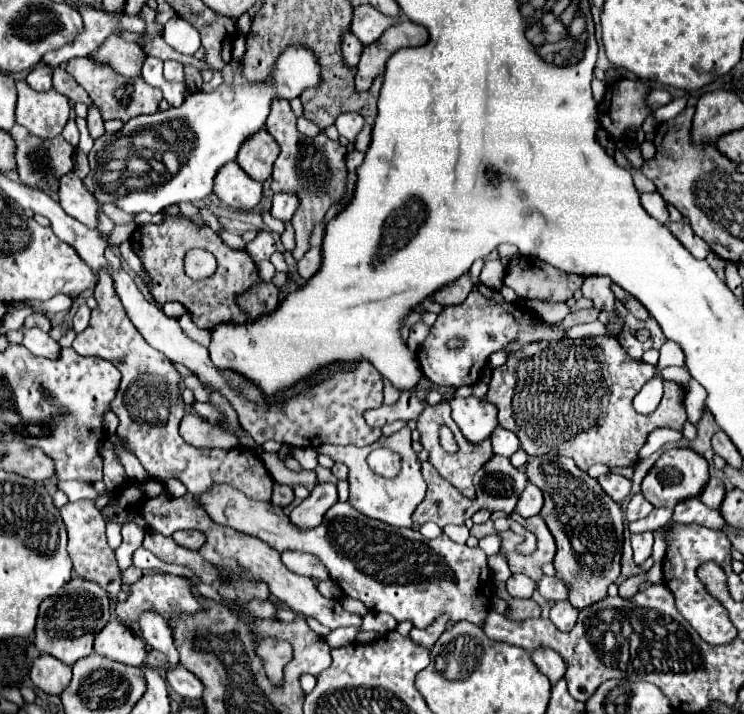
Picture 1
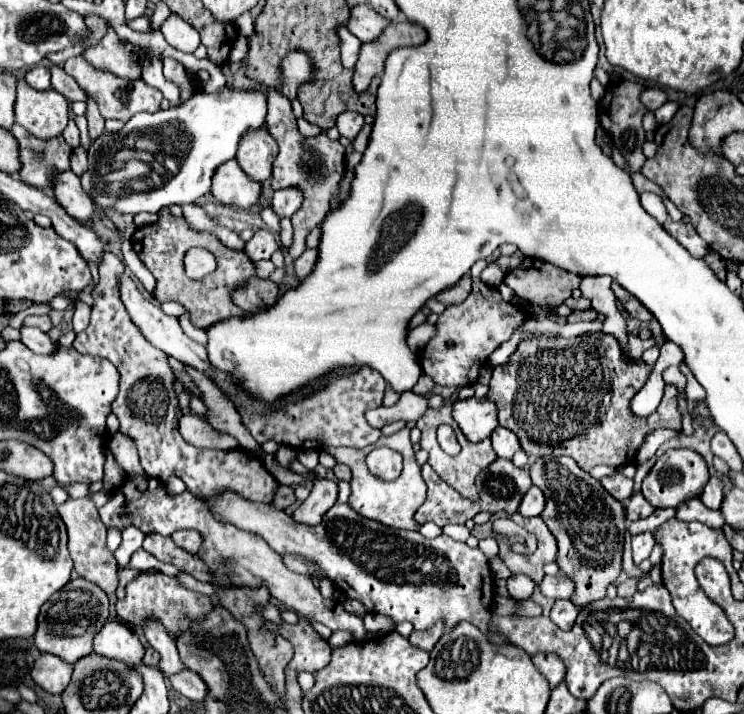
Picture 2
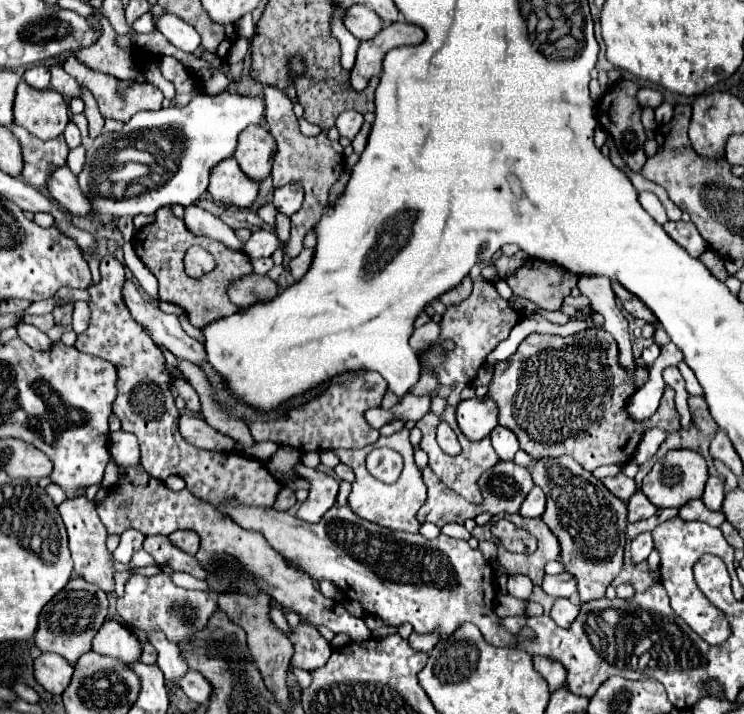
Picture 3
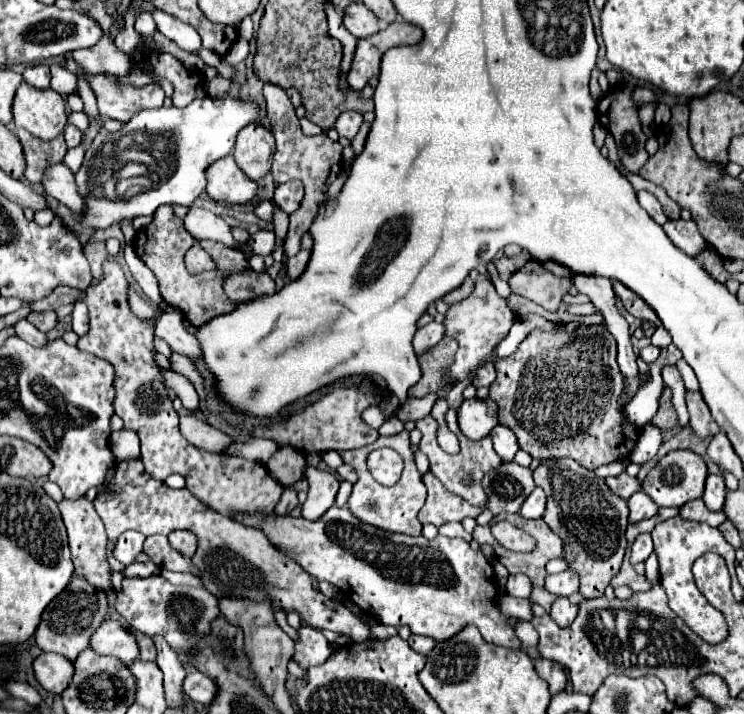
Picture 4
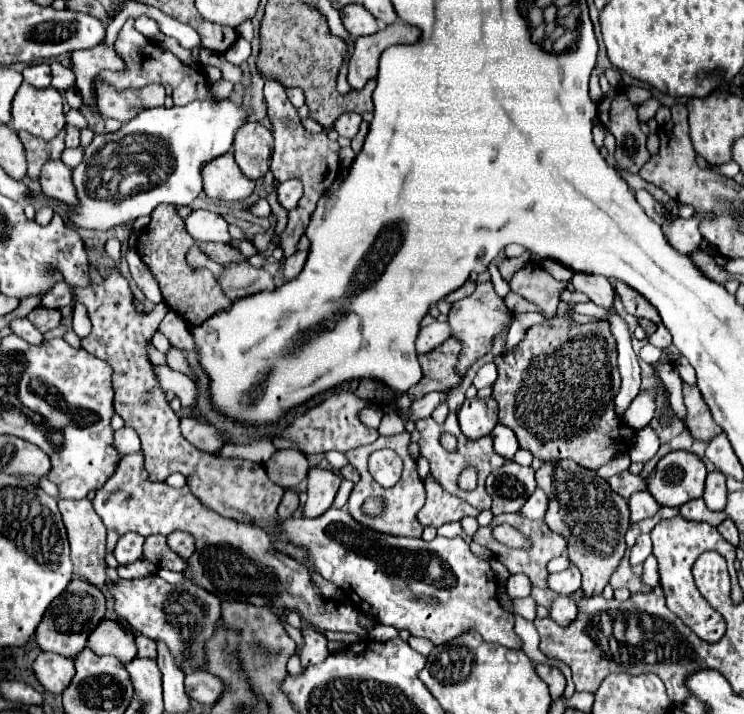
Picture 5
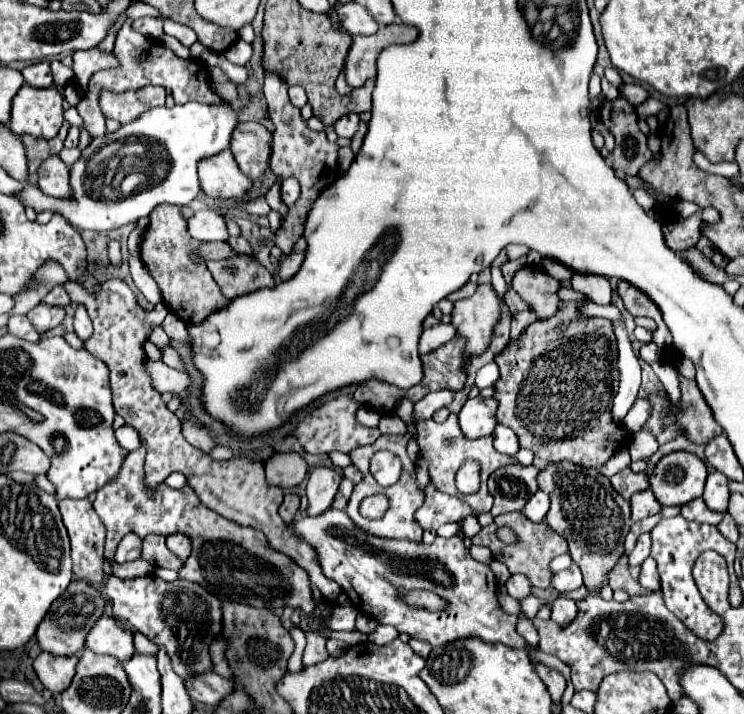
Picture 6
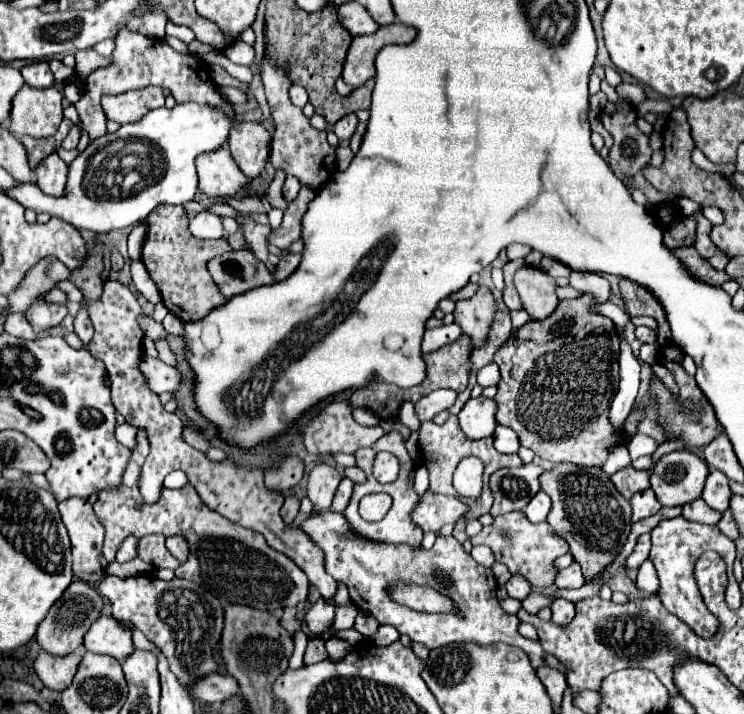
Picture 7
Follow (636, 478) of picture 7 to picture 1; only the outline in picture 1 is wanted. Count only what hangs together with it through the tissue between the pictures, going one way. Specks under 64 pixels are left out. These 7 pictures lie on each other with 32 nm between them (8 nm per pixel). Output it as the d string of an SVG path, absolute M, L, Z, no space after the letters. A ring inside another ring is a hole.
M604 474L604 476L598 476L596 480L614 502L622 502L628 496L630 486L632 486L632 482L628 478L616 476L616 474Z

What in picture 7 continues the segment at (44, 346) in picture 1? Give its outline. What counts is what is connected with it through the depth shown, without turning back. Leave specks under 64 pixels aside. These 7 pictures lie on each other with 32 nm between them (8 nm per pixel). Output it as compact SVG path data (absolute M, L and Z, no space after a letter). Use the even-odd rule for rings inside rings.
M8 314L4 328L6 328L8 334L18 336L18 338L24 338L24 340L36 340L38 338L38 334L32 330L32 326L26 320L24 314Z

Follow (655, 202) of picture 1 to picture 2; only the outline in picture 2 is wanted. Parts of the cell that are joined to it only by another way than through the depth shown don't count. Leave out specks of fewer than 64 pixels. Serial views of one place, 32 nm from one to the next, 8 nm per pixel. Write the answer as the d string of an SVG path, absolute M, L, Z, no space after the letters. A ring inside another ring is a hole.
M644 192L640 194L640 202L644 206L644 210L654 216L660 224L664 224L668 220L668 212L666 212L666 206L662 202L662 198L658 194L652 194L652 192Z

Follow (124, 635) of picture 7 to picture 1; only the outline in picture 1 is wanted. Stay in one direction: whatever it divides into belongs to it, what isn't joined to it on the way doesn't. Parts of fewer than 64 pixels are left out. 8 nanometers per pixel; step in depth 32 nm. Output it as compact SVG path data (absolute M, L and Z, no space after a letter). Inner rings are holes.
M108 622L96 636L94 650L128 666L140 666L146 658L146 642L122 622Z

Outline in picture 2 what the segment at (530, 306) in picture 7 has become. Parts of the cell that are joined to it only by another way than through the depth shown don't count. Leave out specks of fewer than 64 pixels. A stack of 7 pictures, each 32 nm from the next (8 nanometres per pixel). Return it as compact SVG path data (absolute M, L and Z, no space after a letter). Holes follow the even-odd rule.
M524 258L522 264L504 278L504 284L508 284L522 300L540 306L556 306L572 296L580 286L580 280L580 276L538 258Z

